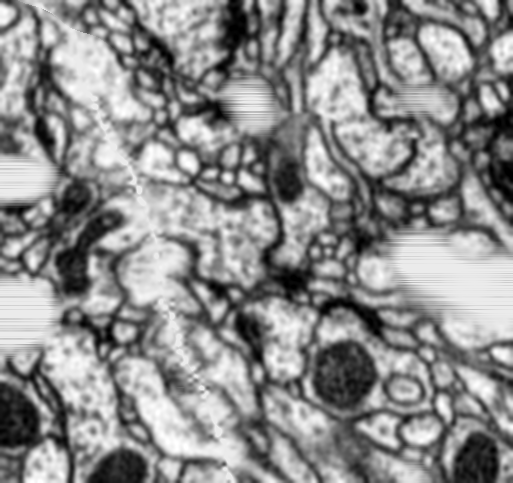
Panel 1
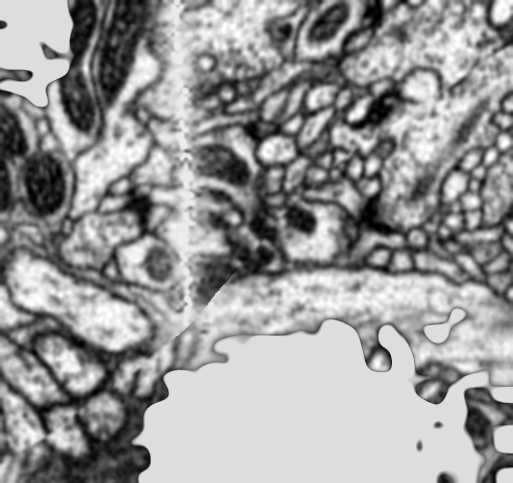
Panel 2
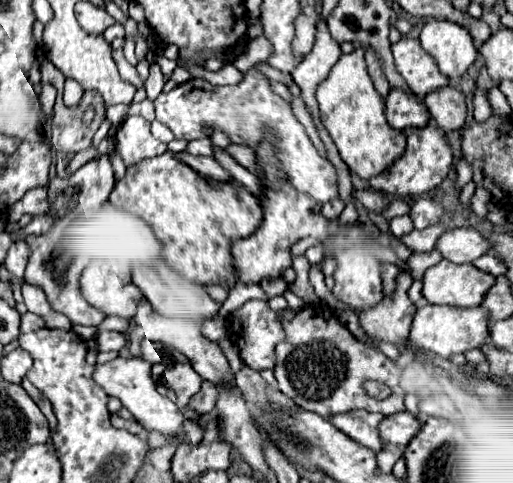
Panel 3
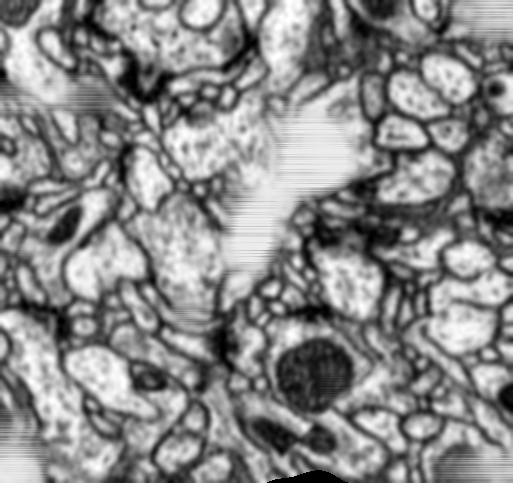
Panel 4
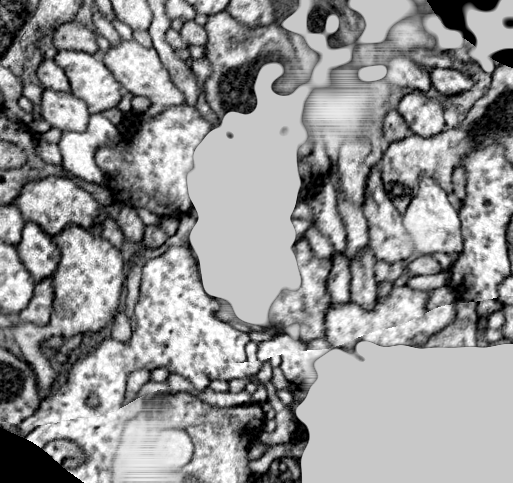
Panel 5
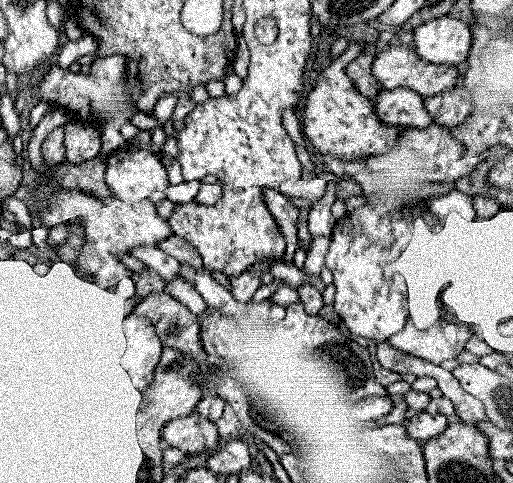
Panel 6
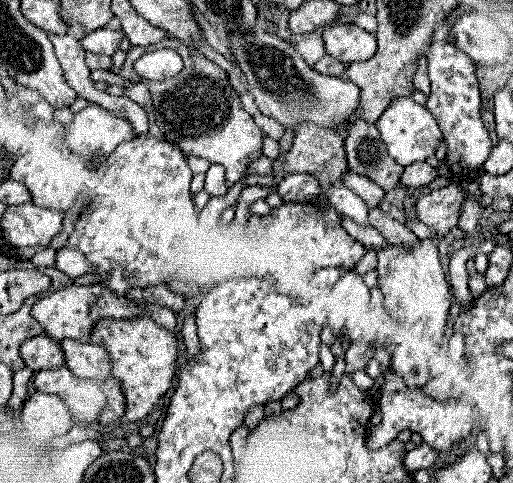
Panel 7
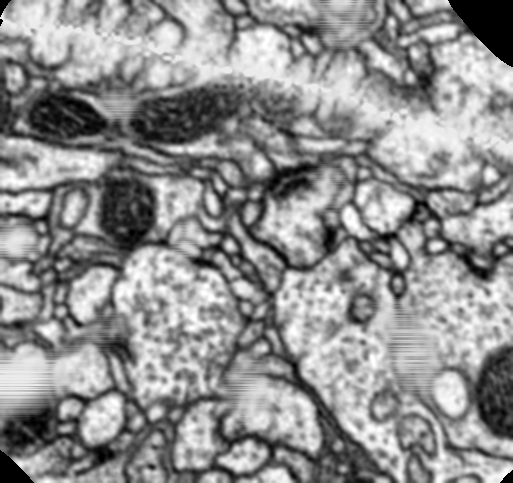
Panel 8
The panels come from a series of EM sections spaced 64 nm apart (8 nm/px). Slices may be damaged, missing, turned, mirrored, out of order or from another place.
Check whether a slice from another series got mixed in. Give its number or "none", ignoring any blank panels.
2

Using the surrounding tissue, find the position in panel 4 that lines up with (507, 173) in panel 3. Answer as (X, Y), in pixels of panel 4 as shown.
(509, 189)

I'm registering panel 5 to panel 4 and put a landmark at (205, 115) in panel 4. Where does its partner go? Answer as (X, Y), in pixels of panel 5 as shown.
(193, 368)

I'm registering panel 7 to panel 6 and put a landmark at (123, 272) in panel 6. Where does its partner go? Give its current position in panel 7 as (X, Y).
(412, 210)

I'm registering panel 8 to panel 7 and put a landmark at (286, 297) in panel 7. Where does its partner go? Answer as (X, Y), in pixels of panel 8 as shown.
(322, 261)

